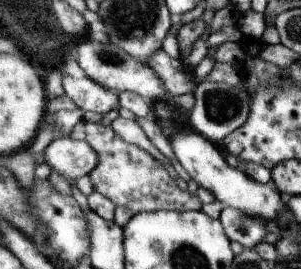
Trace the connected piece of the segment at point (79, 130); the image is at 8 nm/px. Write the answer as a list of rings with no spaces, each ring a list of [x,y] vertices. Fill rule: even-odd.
[[[80,121],[70,138],[88,142],[100,156],[98,166],[89,173],[94,190],[110,199],[115,206],[129,209],[133,215],[141,212],[201,211],[202,202],[196,194],[182,190],[176,180],[169,176],[164,164],[149,151],[136,144],[126,142],[116,134],[113,126],[94,122]]]

